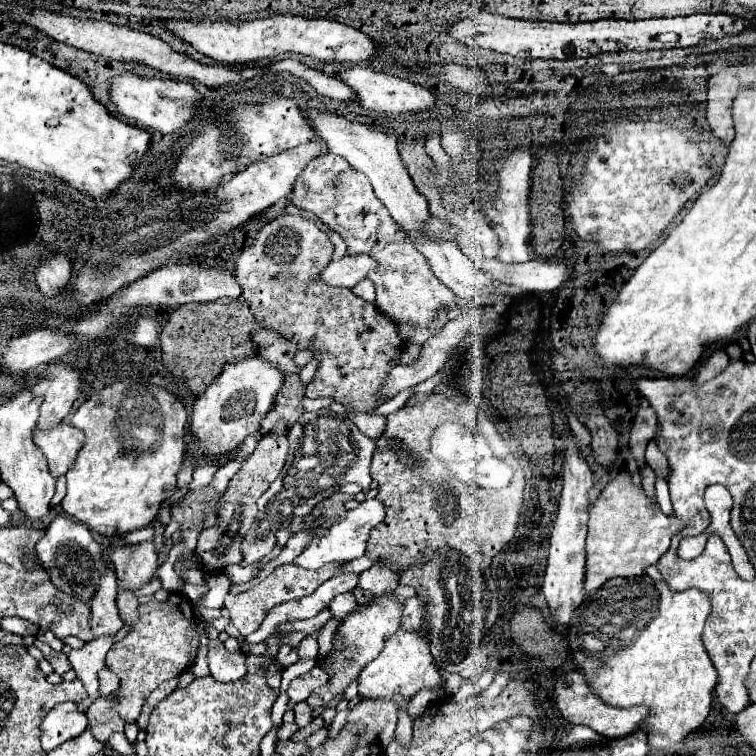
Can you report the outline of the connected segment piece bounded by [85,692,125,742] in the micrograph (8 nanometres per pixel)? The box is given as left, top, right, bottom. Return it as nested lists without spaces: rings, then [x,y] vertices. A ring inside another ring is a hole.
[[[115,692],[107,698],[97,698],[87,710],[85,716],[89,720],[89,730],[93,732],[93,738],[99,742],[105,742],[113,732],[123,732],[125,722],[117,716],[115,710]]]

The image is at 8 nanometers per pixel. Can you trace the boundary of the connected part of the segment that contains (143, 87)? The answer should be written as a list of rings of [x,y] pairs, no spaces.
[[[131,72],[121,74],[117,80],[111,82],[109,96],[119,108],[119,114],[135,120],[135,124],[141,124],[141,128],[151,128],[161,134],[171,134],[177,132],[181,126],[185,126],[197,114],[195,108],[203,100],[203,96],[189,82],[141,78]]]

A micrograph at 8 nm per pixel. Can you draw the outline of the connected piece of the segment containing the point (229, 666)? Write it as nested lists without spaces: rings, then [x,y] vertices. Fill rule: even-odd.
[[[209,640],[207,646],[207,662],[211,670],[211,678],[215,682],[237,682],[247,674],[245,654],[243,652],[227,652],[223,642]]]

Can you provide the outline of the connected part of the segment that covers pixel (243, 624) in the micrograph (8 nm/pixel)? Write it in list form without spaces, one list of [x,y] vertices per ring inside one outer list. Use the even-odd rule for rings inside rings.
[[[329,564],[329,568],[319,568],[315,572],[311,570],[301,570],[301,568],[293,568],[289,566],[279,566],[273,570],[273,574],[269,574],[269,578],[265,578],[263,582],[259,582],[255,588],[241,592],[241,594],[229,594],[227,596],[227,610],[231,614],[231,622],[233,626],[243,634],[249,636],[251,632],[255,632],[259,628],[259,624],[263,622],[267,610],[271,610],[273,606],[287,602],[287,600],[299,600],[303,596],[313,594],[325,580],[329,580],[337,570],[341,568],[341,564]]]

